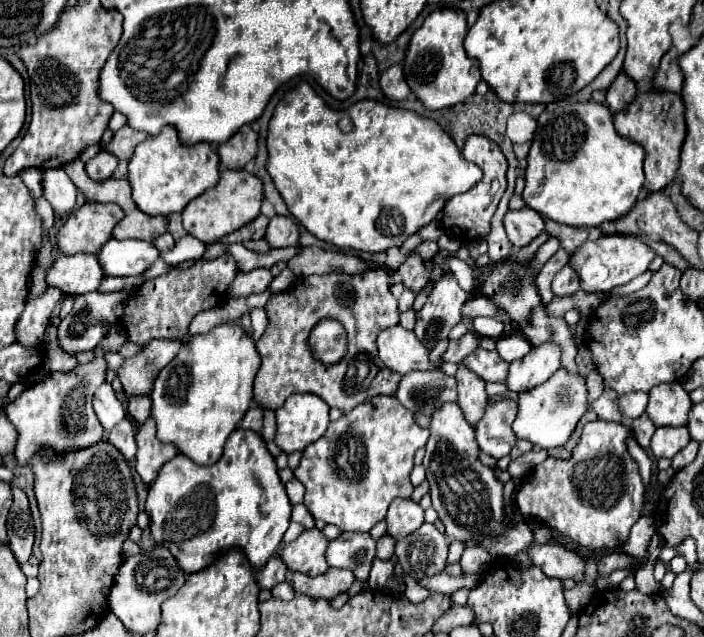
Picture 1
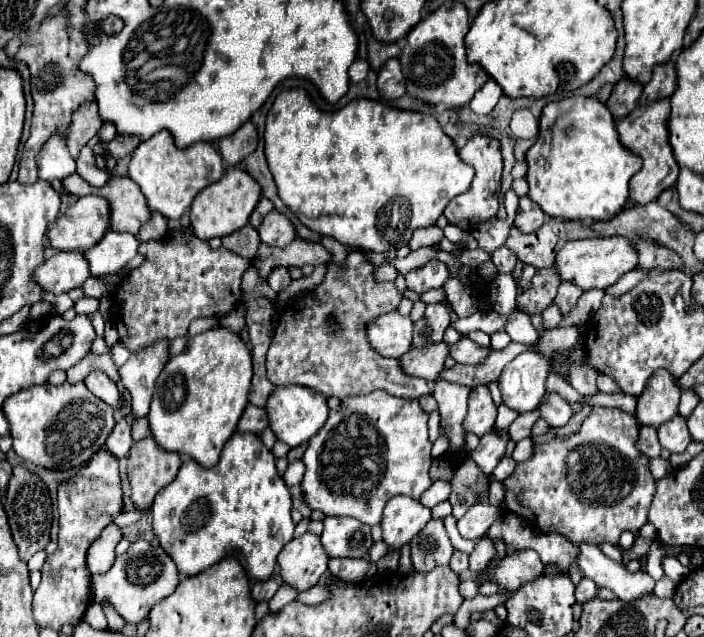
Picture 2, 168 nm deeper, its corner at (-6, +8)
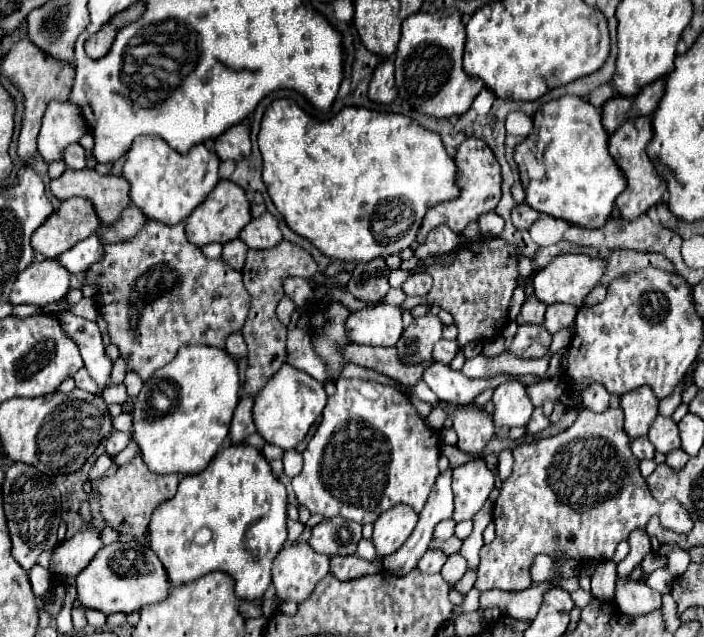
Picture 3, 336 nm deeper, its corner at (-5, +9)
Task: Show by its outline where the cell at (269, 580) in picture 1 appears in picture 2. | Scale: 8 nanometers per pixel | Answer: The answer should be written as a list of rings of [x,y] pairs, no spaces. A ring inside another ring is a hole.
[[[274,574],[274,576],[270,576],[268,580],[264,580],[264,582],[254,582],[252,584],[252,598],[256,600],[256,602],[260,602],[260,600],[270,600],[274,594],[276,594],[276,590],[280,588],[280,580],[278,580],[278,576]]]

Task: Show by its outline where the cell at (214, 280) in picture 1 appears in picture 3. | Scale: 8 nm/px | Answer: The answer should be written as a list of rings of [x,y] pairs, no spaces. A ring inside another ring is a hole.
[[[147,221],[133,241],[105,245],[105,257],[85,273],[83,283],[97,283],[95,301],[101,317],[107,321],[111,343],[119,347],[119,355],[127,363],[127,371],[135,371],[149,381],[157,369],[167,365],[183,345],[209,345],[225,349],[231,333],[239,331],[249,311],[249,293],[243,287],[241,273],[223,263],[223,259],[207,259],[199,247],[187,241],[185,223],[163,225]]]

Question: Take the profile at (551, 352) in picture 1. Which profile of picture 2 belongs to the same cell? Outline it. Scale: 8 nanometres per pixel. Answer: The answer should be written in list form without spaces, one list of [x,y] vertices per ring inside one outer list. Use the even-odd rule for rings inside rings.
[[[522,352],[500,374],[502,402],[518,412],[530,412],[546,394],[546,380],[552,372],[552,358],[538,352]]]

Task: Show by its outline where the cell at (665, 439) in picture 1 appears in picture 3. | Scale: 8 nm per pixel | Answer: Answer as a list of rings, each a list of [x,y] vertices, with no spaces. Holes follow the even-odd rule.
[[[657,415],[655,421],[651,423],[649,427],[649,441],[655,445],[657,451],[661,453],[669,453],[673,449],[677,449],[681,443],[679,443],[679,429],[677,429],[677,423],[671,419],[671,417],[661,417]]]

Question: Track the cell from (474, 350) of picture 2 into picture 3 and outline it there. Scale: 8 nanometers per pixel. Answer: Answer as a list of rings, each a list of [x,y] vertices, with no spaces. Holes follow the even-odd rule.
[[[441,339],[437,341],[437,345],[433,347],[433,359],[439,361],[439,363],[451,363],[451,359],[455,357],[459,349],[459,343],[457,341],[447,341],[447,339]]]

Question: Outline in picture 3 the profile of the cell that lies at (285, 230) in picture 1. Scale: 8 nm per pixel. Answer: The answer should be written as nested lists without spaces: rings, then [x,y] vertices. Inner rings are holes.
[[[263,213],[257,219],[251,219],[249,225],[239,233],[239,239],[245,241],[249,249],[269,249],[277,245],[283,237],[277,225],[277,219],[271,213]]]

